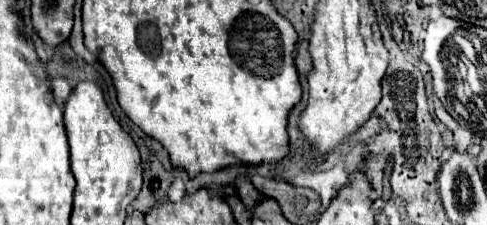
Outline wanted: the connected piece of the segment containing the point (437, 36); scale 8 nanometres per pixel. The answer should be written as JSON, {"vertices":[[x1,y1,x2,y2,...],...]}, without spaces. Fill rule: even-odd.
{"vertices":[[441,16,437,20,431,20,427,26,425,50,423,50,423,60,429,64,431,74,433,74,435,94,443,102,447,112,451,112,451,114,453,114,453,106,451,106,451,98,449,98,449,76,447,76,447,68,441,58,441,52,443,52,443,44,447,42,447,38,459,28,470,29,471,24,449,18,449,16]]}

